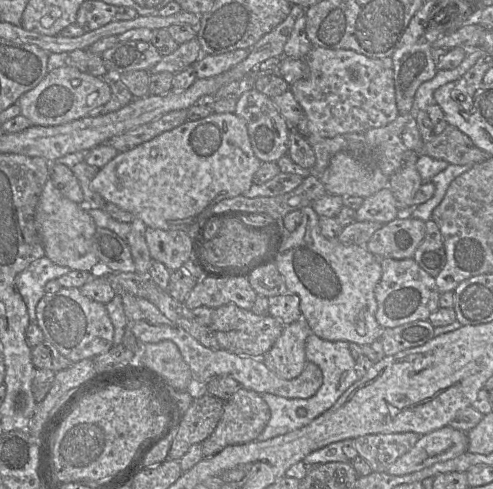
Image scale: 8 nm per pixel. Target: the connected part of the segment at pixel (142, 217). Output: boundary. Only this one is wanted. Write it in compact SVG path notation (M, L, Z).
M211 113L205 118L190 121L178 127L166 131L150 141L138 145L132 150L126 152L119 152L118 155L113 158L104 167L100 168L97 175L90 182L90 188L92 191L98 193L105 202L110 202L117 205L119 208L126 210L133 214L136 218L136 223L141 226L163 229L163 230L184 230L187 231L188 227L200 223L199 228L204 228L205 225L217 217L217 213L212 212L212 207L219 201L232 198L239 195L243 195L249 190L253 184L253 178L257 170L260 168L262 161L254 154L252 149L250 137L248 134L247 125L244 119L239 117L236 113Z

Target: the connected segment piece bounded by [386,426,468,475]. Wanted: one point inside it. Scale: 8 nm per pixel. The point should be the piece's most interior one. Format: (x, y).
(440, 445)

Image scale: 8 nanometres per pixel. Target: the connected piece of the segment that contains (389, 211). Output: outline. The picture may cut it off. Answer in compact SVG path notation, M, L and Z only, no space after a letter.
M389 187L364 199L357 210L356 221L376 221L386 224L399 217L399 204Z

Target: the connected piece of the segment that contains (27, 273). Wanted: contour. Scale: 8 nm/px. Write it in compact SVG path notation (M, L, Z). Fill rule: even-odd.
M44 256L16 276L15 286L27 307L30 323L35 323L36 306L46 294L47 282L57 280L69 271L69 268L56 265Z

